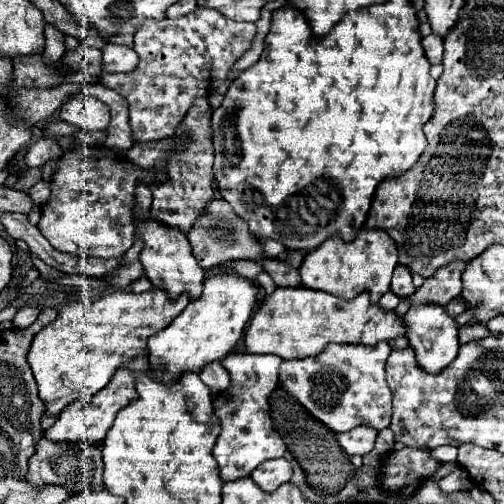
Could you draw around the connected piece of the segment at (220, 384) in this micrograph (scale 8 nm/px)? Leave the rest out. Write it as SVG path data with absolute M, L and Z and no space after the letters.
M210 362L210 364L206 364L206 366L200 370L198 376L202 378L202 382L204 382L214 394L220 394L220 392L224 392L224 390L230 386L230 374L228 374L228 370L226 370L220 362Z

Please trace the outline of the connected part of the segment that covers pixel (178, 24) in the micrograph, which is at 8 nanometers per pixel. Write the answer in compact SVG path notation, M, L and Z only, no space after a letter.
M196 8L176 20L150 20L134 34L140 64L126 74L104 72L100 82L126 98L134 142L162 140L174 134L196 98L210 98L218 86L226 84L236 60L252 46L254 36L254 22L234 22L208 8Z

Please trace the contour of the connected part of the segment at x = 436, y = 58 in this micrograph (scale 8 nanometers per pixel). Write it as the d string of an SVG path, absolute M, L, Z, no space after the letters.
M430 34L422 40L422 46L426 50L426 56L432 64L442 64L444 56L444 38L438 38L438 34Z

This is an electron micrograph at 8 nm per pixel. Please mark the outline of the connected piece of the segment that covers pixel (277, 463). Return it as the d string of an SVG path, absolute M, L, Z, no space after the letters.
M286 458L266 460L250 476L262 490L274 492L280 484L284 484L284 482L288 482L292 478L292 464Z

